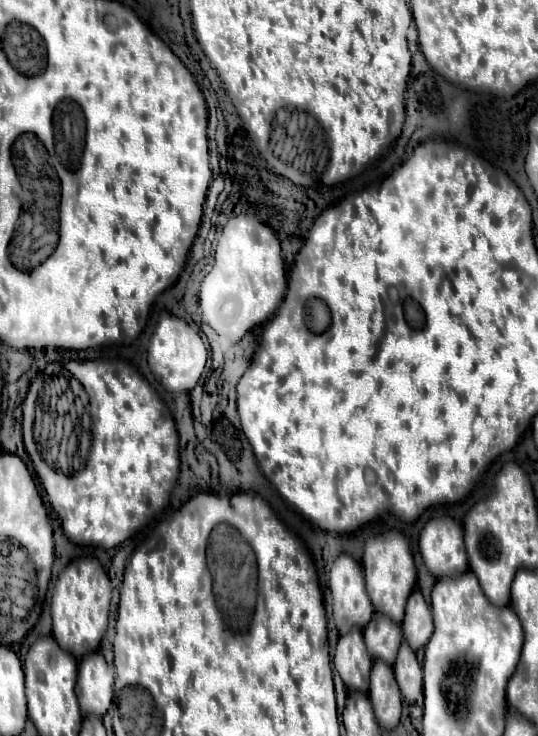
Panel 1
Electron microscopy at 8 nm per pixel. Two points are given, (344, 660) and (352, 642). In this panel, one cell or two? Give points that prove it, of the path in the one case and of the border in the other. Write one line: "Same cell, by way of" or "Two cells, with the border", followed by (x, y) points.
Same cell, by way of (345, 645)

